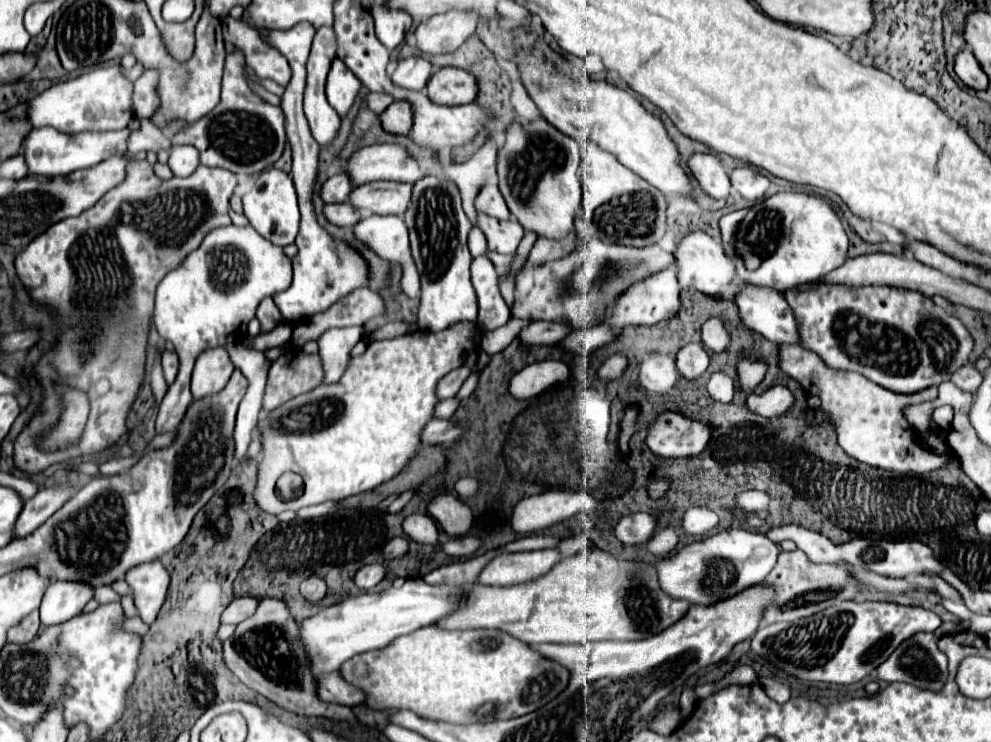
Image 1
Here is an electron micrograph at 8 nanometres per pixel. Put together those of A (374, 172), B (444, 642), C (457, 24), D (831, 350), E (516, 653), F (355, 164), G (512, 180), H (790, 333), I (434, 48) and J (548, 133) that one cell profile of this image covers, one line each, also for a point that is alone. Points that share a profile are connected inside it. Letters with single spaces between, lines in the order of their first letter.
A F
B E
C I
D
G J
H

